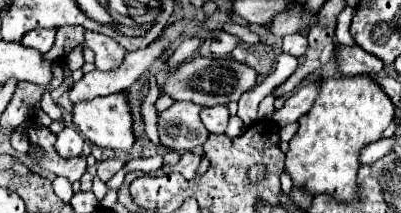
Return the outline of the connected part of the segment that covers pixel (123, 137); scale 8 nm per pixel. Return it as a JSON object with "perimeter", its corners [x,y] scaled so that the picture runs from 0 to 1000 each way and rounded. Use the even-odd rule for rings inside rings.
{"perimeter":[[[312,437],[247,455],[227,484],[187,484],[177,540],[187,606],[252,700],[327,700],[337,671]]]}

